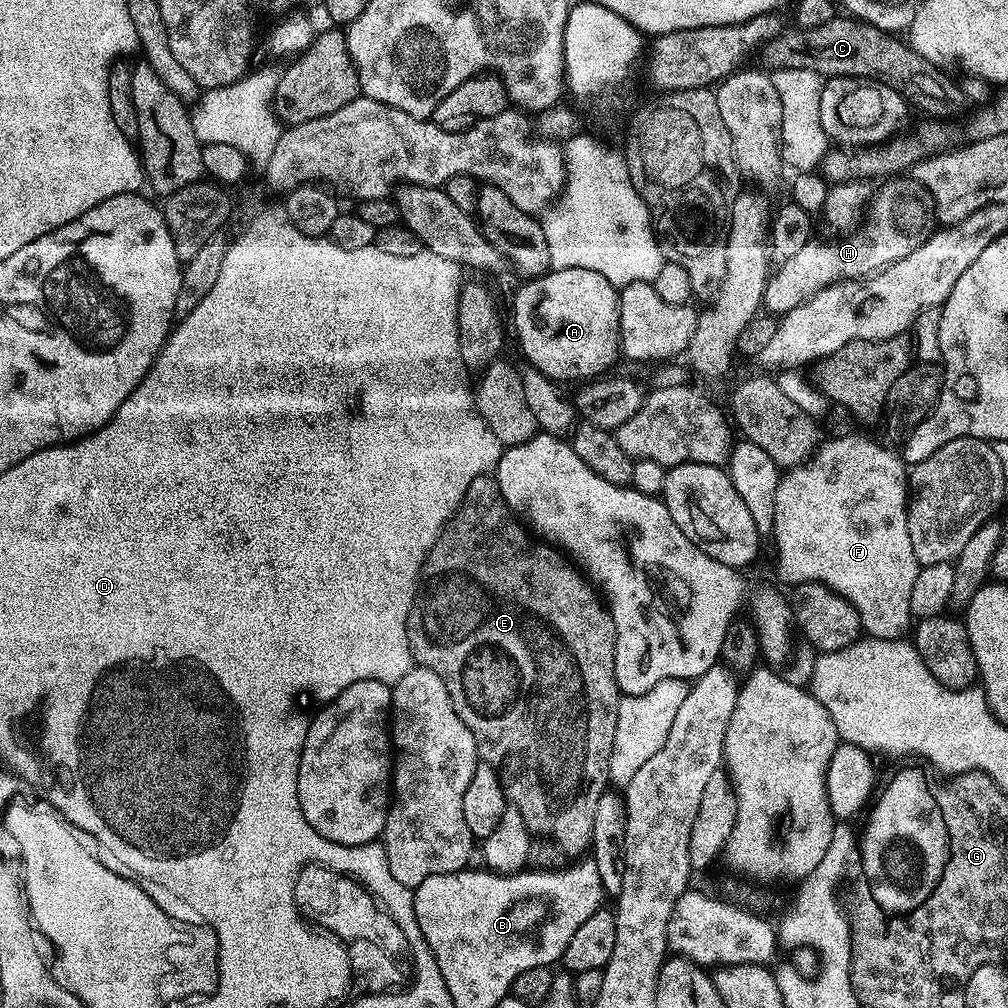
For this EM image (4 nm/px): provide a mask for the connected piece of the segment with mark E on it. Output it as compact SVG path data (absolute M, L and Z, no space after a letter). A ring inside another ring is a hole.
M489 474L474 478L474 482L470 482L458 510L440 531L440 536L434 542L424 568L420 571L420 583L408 615L408 645L412 651L413 661L419 667L434 670L434 674L438 674L438 678L446 682L446 690L450 694L450 702L454 702L458 718L462 718L470 734L474 734L477 757L491 766L502 782L505 801L516 808L522 814L522 818L526 818L529 832L537 837L549 836L562 851L569 852L572 858L587 853L590 848L594 830L594 810L598 807L598 798L604 796L610 784L608 763L612 753L614 730L618 726L618 706L622 699L614 674L614 624L608 624L608 628L604 628L604 636L608 636L608 640L600 640L600 616L596 616L596 612L600 612L604 606L606 604L601 593L589 583L585 573L565 553L547 542L537 542L533 539L529 529L508 509L508 503L502 498L500 488L496 484L495 475ZM600 644L608 648L608 656L604 656L604 660L592 660L592 668L584 672L584 660L588 660L588 656L596 656L596 648L600 648Z

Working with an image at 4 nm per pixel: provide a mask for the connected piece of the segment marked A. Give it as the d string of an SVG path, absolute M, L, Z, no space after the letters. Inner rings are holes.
M557 268L549 270L542 276L534 276L523 281L525 284L516 292L516 297L512 300L512 324L510 320L510 328L516 331L516 340L520 343L520 352L528 359L527 363L531 367L538 369L543 376L548 376L557 382L565 382L564 380L584 380L591 381L593 378L603 377L604 371L611 366L617 359L621 359L620 351L620 293L617 288L610 282L606 282L606 278L602 274L598 274L594 270L582 270L581 268Z

